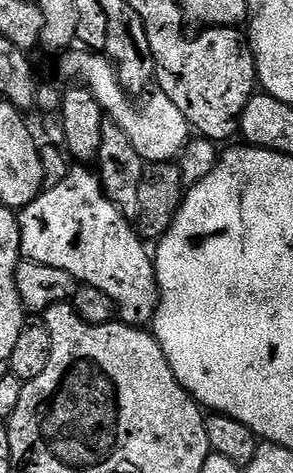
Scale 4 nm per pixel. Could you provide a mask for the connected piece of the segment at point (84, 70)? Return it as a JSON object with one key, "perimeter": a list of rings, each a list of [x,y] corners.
{"perimeter":[[[67,51],[62,54],[60,71],[67,77],[76,77],[79,80],[76,82],[82,83],[95,96],[97,103],[109,118],[110,124],[121,127],[121,131],[129,135],[129,143],[137,147],[137,155],[141,155],[147,163],[174,162],[186,149],[187,142],[192,140],[193,130],[185,115],[181,115],[180,109],[173,104],[173,99],[155,91],[150,94],[151,105],[138,109],[134,105],[136,102],[128,96],[119,82],[118,71],[108,56],[99,51],[73,52]]]}

